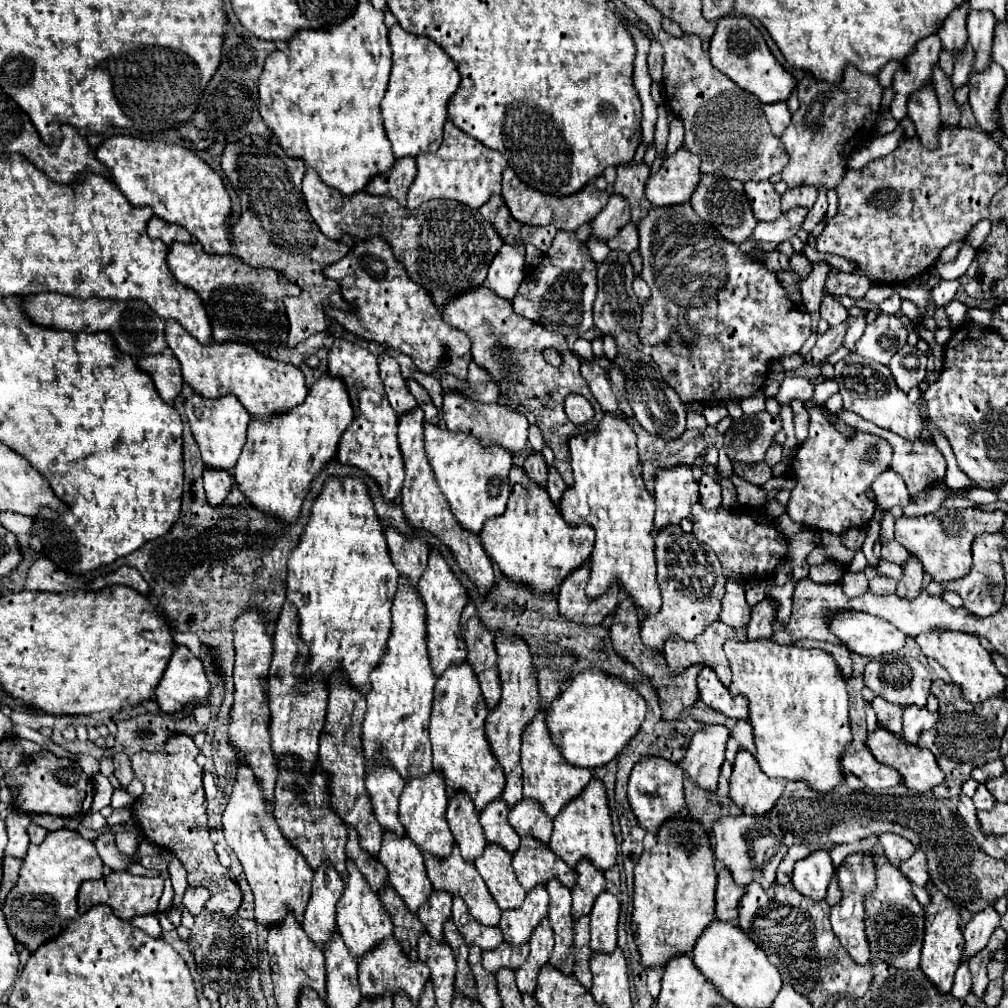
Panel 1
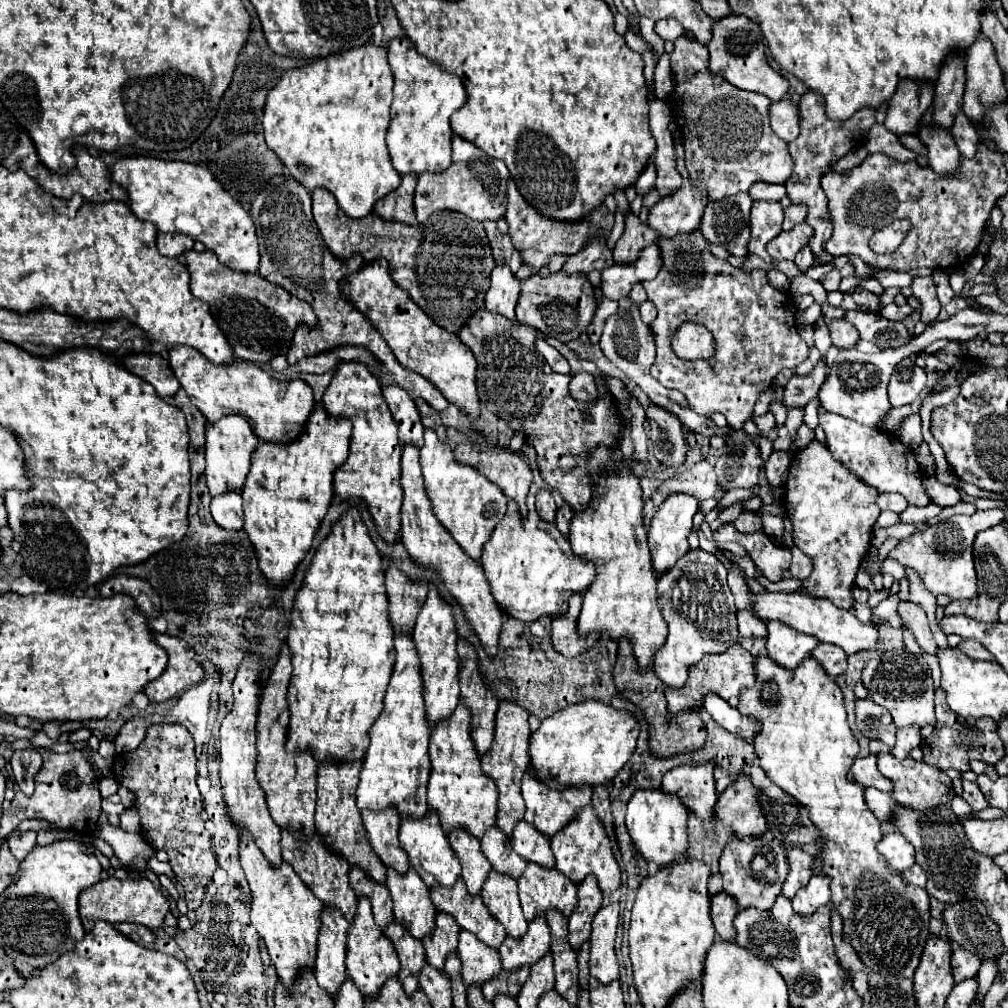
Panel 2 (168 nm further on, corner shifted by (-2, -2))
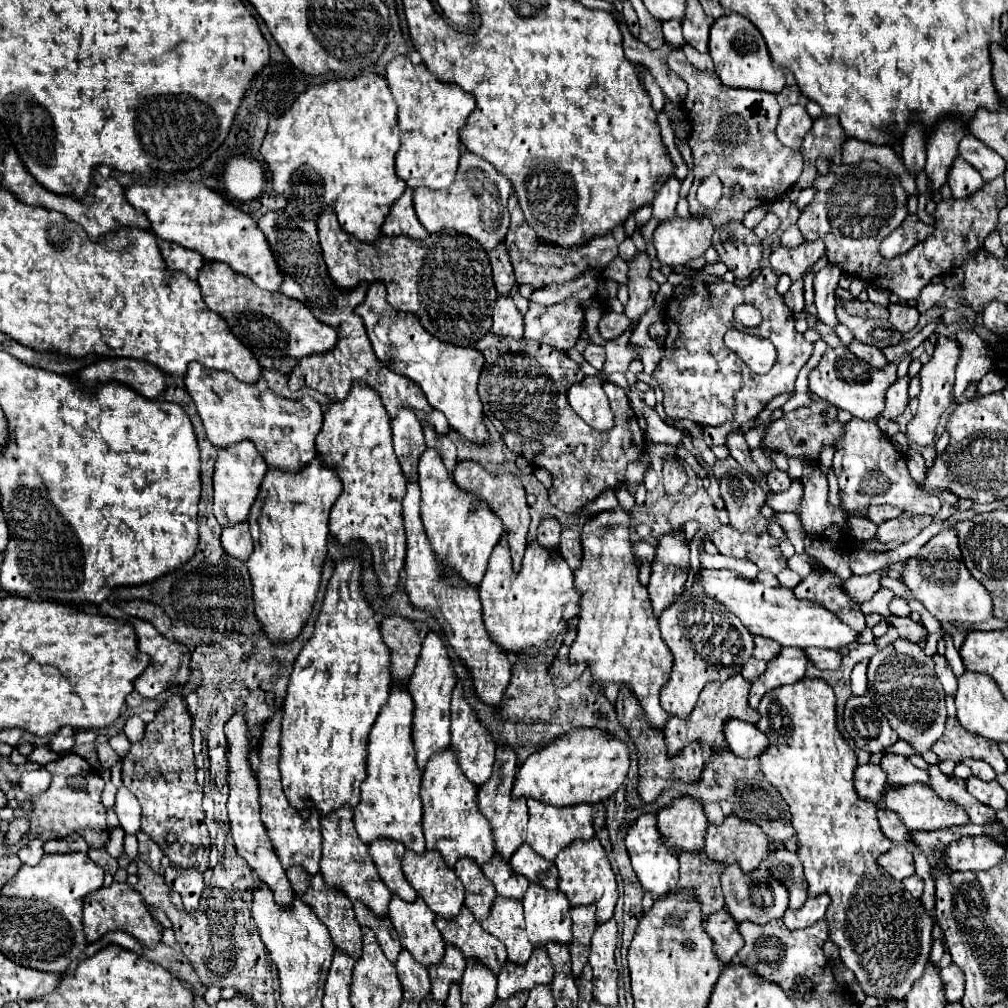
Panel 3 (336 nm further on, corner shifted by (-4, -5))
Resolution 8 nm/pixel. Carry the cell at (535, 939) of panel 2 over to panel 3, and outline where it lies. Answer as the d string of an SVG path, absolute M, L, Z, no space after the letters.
M538 945L534 947L526 965L514 965L512 961L506 961L498 973L498 997L506 999L518 991L530 991L538 983L552 983L552 977L554 965L548 957L548 951L544 945Z

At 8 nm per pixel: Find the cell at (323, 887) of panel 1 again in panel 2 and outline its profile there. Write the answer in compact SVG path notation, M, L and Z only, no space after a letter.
M324 908L322 930L318 936L318 956L316 956L316 982L332 998L346 982L346 934L350 924L342 918L340 910Z

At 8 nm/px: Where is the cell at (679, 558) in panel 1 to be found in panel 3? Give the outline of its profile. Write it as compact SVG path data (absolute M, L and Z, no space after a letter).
M696 581L684 589L678 599L668 605L660 615L660 631L666 645L674 655L674 667L660 691L660 703L670 715L688 715L696 705L702 687L708 681L726 681L742 669L744 661L752 655L752 635L742 621L710 595L702 595L704 589Z

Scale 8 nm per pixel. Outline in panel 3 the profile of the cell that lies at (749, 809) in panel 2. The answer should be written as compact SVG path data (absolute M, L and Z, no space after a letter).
M732 813L724 817L720 825L708 825L704 851L722 865L740 863L740 867L748 873L760 865L768 853L768 843L770 839L758 825Z

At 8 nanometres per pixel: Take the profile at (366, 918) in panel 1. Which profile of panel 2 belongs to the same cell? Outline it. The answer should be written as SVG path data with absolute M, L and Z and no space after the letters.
M360 898L358 912L354 916L354 924L350 926L350 934L348 934L348 956L346 956L348 978L358 986L364 998L376 998L384 982L392 976L398 976L398 972L400 972L400 962L396 956L396 950L392 948L384 932L374 924L368 898Z

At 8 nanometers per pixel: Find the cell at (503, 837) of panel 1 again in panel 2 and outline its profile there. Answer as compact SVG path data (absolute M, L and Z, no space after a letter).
M492 826L482 838L482 854L490 860L492 868L500 874L508 874L510 878L520 878L526 868L526 860L522 860L510 846L510 838Z

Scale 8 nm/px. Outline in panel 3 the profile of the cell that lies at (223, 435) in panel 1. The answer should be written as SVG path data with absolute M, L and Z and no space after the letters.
M248 439L218 449L216 467L214 467L214 515L220 525L234 525L246 521L250 505L258 495L258 487L260 481L264 479L266 469L268 465L264 465L264 457Z

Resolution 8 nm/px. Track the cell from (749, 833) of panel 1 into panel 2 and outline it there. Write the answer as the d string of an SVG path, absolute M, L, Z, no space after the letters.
M732 838L720 856L720 876L724 880L724 892L730 894L738 908L770 910L776 898L782 894L782 884L788 874L786 850L778 844L768 844L764 838Z

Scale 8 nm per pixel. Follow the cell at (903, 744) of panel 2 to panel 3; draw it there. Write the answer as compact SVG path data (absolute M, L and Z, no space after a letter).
M886 753L882 757L882 763L880 765L888 773L888 787L908 785L912 781L920 781L920 783L928 783L930 781L928 771L922 771L922 769L914 767L906 755Z

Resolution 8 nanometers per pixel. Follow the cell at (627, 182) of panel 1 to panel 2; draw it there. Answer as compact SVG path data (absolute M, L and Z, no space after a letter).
M630 212L626 216L626 230L614 246L614 264L634 264L638 260L638 252L654 244L656 240L658 234Z

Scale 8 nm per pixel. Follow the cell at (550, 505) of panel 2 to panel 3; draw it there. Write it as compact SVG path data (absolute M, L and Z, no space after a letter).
M544 515L540 525L538 525L538 535L536 541L548 549L558 549L560 543L560 533L562 533L562 525L554 515Z

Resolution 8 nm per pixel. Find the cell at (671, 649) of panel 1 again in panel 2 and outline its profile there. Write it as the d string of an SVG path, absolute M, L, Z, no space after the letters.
M732 644L726 652L722 654L712 654L702 658L696 666L690 668L690 678L686 682L686 686L682 690L672 690L666 688L666 700L668 700L668 722L684 712L684 710L700 710L704 704L704 696L706 694L718 694L720 698L724 698L730 706L738 706L740 700L740 690L742 688L750 688L754 686L756 676L754 676L754 658L740 646L740 644Z

